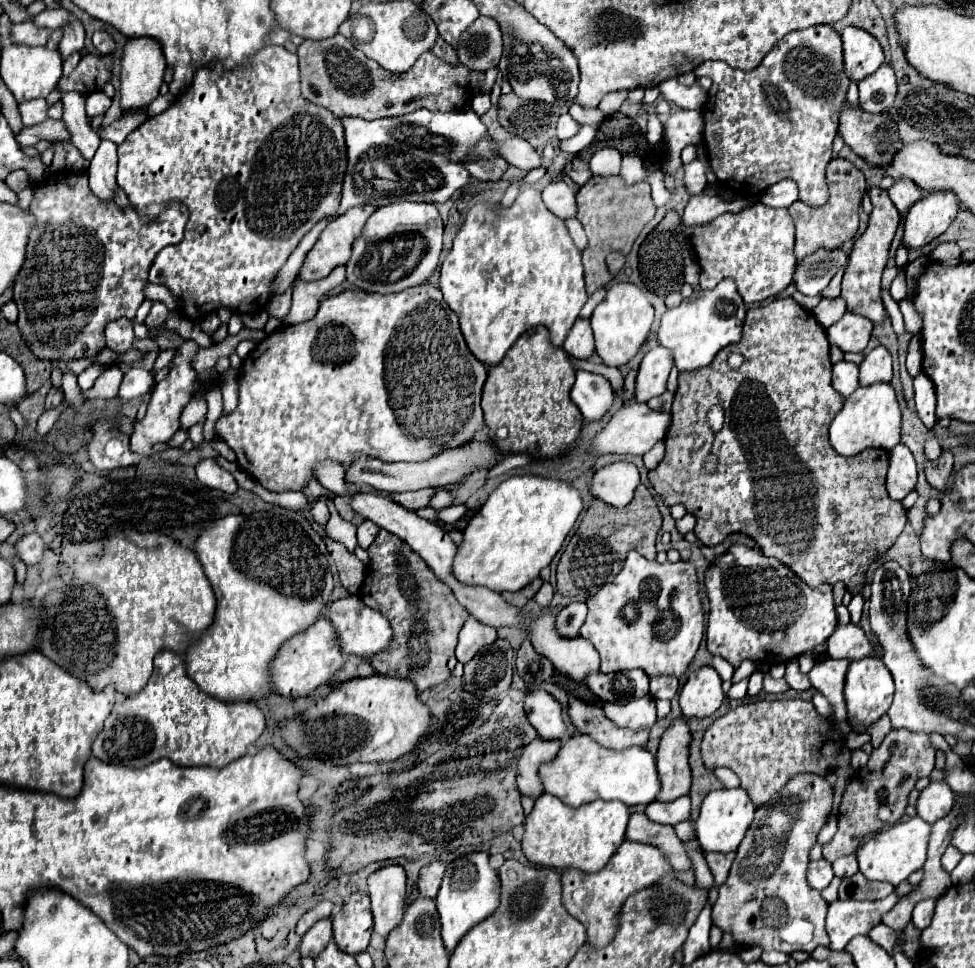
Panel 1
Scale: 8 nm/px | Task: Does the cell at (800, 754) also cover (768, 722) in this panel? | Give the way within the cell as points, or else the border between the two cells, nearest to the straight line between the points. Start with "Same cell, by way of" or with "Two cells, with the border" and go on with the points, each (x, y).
Same cell, by way of (799, 751), (791, 743), (775, 725)

